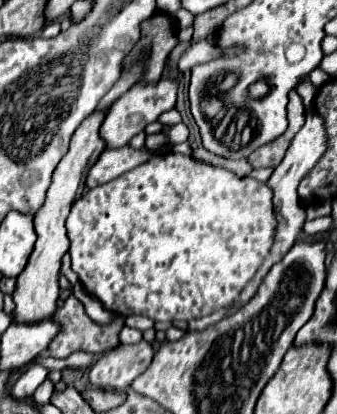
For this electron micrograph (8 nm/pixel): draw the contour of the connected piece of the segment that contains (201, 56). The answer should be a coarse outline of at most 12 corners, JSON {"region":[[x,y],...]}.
{"region":[[207,39],[189,45],[179,59],[181,73],[221,55]]}

